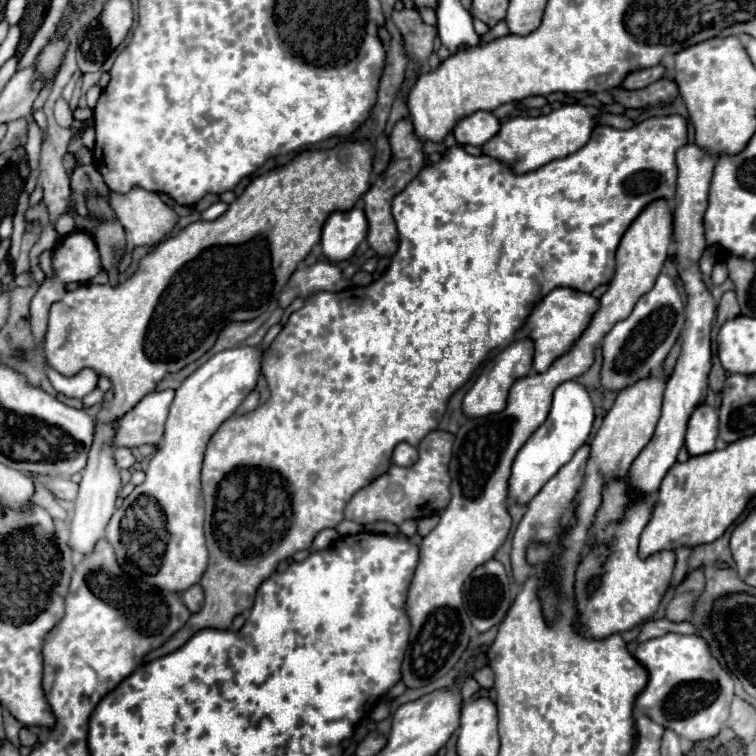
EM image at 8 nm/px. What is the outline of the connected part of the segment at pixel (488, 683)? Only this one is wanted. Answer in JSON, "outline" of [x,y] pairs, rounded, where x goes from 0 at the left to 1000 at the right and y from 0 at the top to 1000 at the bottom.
{"outline":[[[640,881],[632,889],[627,889],[627,897],[638,910],[651,910],[651,905],[653,905],[653,892],[651,892],[648,881]]]}

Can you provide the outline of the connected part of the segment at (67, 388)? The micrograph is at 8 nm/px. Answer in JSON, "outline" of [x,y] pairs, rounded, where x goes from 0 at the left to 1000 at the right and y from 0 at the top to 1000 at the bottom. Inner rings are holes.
{"outline":[[[61,484],[61,487],[63,487],[61,492],[63,492],[63,500],[66,500],[71,516],[79,519],[79,521],[85,521],[85,524],[90,524],[90,526],[111,526],[130,508],[130,495],[124,489],[116,489],[116,487],[108,489],[101,497],[93,497],[93,500],[77,495],[66,484]]]}

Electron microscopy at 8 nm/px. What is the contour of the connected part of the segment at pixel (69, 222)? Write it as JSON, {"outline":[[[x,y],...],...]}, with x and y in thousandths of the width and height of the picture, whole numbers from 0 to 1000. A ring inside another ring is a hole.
{"outline":[[[85,283],[77,294],[74,294],[74,307],[79,310],[79,312],[90,312],[93,307],[98,307],[101,304],[101,296],[98,296],[98,288],[93,286],[93,283]]]}

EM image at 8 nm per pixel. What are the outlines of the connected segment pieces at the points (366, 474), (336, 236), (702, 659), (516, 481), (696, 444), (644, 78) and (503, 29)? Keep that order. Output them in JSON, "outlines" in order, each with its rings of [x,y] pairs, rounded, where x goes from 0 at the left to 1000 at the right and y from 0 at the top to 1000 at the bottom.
{"outlines":[[[[897,151],[889,153],[868,153],[857,156],[833,172],[815,172],[807,167],[788,167],[780,185],[759,204],[730,212],[720,217],[717,222],[698,228],[698,230],[680,230],[675,222],[648,206],[622,206],[614,201],[611,193],[598,193],[590,198],[590,204],[574,214],[561,217],[558,228],[521,262],[519,283],[526,296],[529,307],[529,325],[524,339],[516,344],[513,360],[505,362],[497,373],[492,373],[484,381],[463,378],[455,386],[421,386],[410,392],[402,405],[389,413],[373,439],[365,444],[360,458],[352,463],[349,479],[347,479],[347,495],[354,503],[360,524],[341,537],[333,545],[325,545],[320,550],[302,553],[288,571],[280,577],[280,582],[272,590],[270,614],[267,614],[267,648],[272,661],[272,688],[270,688],[270,704],[272,704],[272,720],[278,730],[278,746],[275,754],[265,770],[265,775],[272,775],[272,796],[270,804],[262,812],[254,812],[251,820],[209,860],[198,862],[193,868],[196,873],[220,868],[230,860],[235,860],[254,839],[259,839],[267,831],[288,831],[299,833],[310,815],[317,810],[333,804],[336,786],[347,767],[352,767],[370,741],[378,741],[389,735],[394,728],[405,728],[413,722],[413,714],[423,701],[444,698],[455,688],[455,669],[468,651],[489,640],[489,635],[505,630],[511,619],[516,616],[519,595],[526,585],[540,582],[545,590],[553,590],[553,585],[571,571],[579,558],[585,556],[595,524],[614,511],[627,489],[643,476],[643,468],[648,468],[659,458],[672,458],[683,439],[693,434],[696,418],[706,410],[706,405],[735,378],[751,378],[767,386],[783,386],[794,376],[804,376],[812,354],[815,354],[815,328],[820,315],[825,312],[828,302],[836,296],[836,291],[865,265],[889,265],[894,254],[894,198],[907,190],[907,159]]],[[[466,275],[460,280],[442,280],[426,304],[426,333],[437,347],[460,344],[484,310],[487,291],[481,278]]],[[[884,836],[881,841],[844,852],[839,870],[857,889],[857,905],[839,929],[841,942],[860,947],[860,952],[876,963],[886,963],[913,981],[944,976],[952,968],[966,944],[971,902],[966,892],[952,884],[926,841]]],[[[759,503],[743,505],[730,524],[730,537],[725,545],[725,553],[720,561],[698,579],[698,585],[688,593],[680,616],[677,616],[677,630],[675,630],[675,656],[685,667],[698,667],[714,646],[746,616],[757,608],[759,598],[778,582],[778,574],[783,569],[786,558],[786,537],[772,516]]],[[[934,534],[923,537],[913,550],[907,569],[907,593],[913,603],[929,603],[947,595],[950,545]]],[[[876,85],[870,87],[862,87],[862,90],[852,90],[852,93],[844,93],[844,95],[836,95],[828,101],[828,106],[823,108],[823,116],[831,116],[831,119],[844,119],[844,116],[854,116],[860,114],[862,108],[873,106],[878,101],[881,90]]],[[[659,29],[653,37],[648,37],[648,40],[646,40],[646,45],[640,45],[640,48],[635,50],[635,58],[651,56],[651,53],[656,53],[656,50],[664,50],[664,48],[669,48],[669,45],[672,45],[672,34],[669,34],[667,29]]]]}

